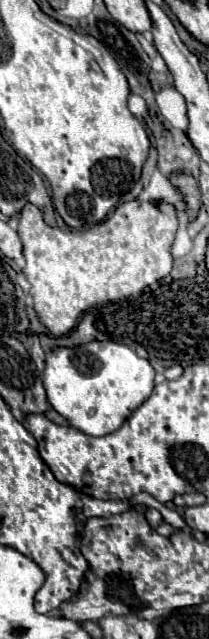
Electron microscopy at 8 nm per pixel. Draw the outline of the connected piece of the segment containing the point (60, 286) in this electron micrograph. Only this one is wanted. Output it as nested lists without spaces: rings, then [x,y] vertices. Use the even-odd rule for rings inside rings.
[[[138,200],[124,202],[112,212],[110,218],[98,222],[90,230],[70,230],[70,232],[62,232],[48,226],[42,220],[42,212],[36,206],[32,204],[24,206],[20,210],[20,220],[18,220],[18,236],[22,240],[24,260],[26,260],[22,274],[30,282],[30,296],[34,300],[34,310],[40,322],[50,330],[50,334],[64,336],[76,326],[78,316],[88,308],[92,308],[94,304],[104,304],[104,302],[114,302],[134,296],[142,292],[142,288],[168,276],[168,272],[172,270],[170,248],[176,230],[178,230],[176,210],[168,202],[158,202],[158,204],[138,202]]]

